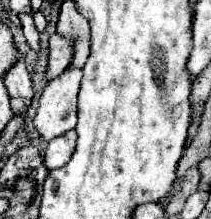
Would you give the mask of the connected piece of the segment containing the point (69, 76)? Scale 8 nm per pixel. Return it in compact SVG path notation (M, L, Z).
M67 69L59 77L55 77L53 81L47 83L47 87L39 99L37 115L33 117L33 125L43 141L51 141L75 127L75 123L77 123L77 91L79 91L81 75L83 75L81 69Z

